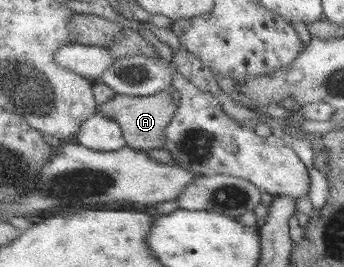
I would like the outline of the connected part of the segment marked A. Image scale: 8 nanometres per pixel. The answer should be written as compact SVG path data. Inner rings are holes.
M168 91L149 96L129 96L117 93L111 100L98 105L96 114L105 114L117 121L123 129L126 142L133 149L163 149L167 142L166 128L180 107L179 101L173 102Z

